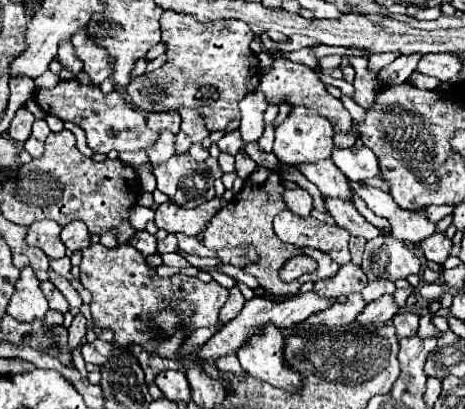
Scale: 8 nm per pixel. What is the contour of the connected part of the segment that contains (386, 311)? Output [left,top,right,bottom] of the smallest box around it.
[355,295,397,325]

